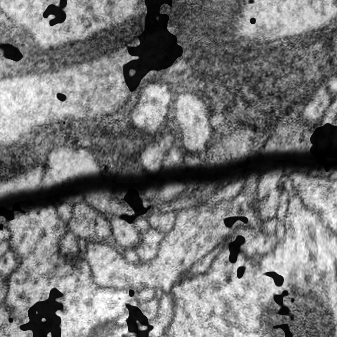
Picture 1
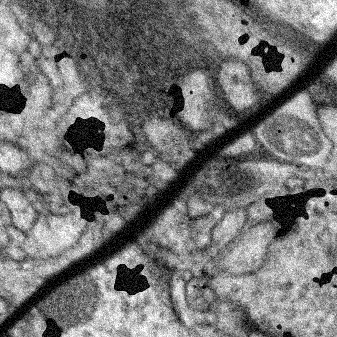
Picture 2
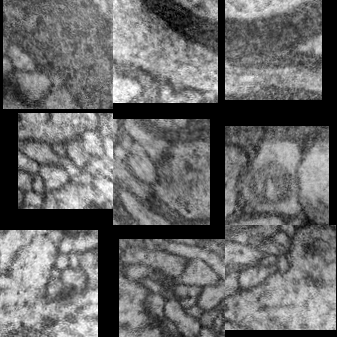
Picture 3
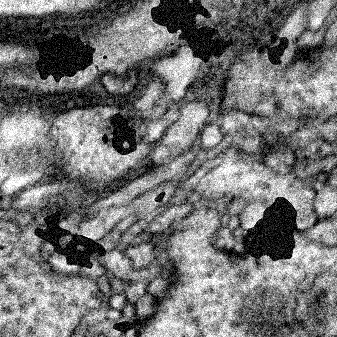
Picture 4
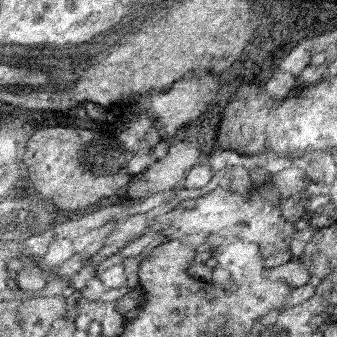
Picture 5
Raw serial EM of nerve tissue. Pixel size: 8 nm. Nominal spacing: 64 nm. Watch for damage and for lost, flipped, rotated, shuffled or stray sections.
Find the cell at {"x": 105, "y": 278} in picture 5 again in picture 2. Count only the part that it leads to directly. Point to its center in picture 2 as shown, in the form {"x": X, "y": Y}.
{"x": 203, "y": 227}

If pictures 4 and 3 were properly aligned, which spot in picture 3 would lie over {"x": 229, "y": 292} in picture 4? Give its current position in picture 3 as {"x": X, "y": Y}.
{"x": 65, "y": 336}

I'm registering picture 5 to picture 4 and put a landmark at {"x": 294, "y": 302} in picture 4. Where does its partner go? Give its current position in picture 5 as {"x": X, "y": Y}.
{"x": 255, "y": 334}

